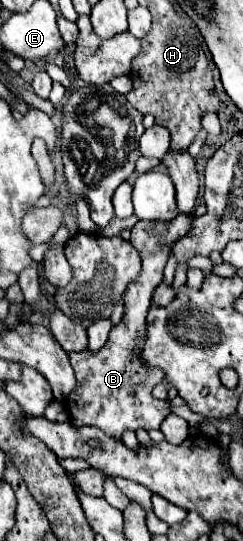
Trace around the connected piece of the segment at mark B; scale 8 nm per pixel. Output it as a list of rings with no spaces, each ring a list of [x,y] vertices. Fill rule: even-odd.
[[[177,215],[173,221],[139,221],[131,229],[131,245],[141,255],[143,267],[141,275],[127,287],[125,291],[125,313],[119,325],[115,325],[109,333],[105,347],[99,353],[79,351],[71,353],[71,367],[77,377],[77,387],[67,397],[67,411],[71,413],[73,426],[99,427],[105,435],[121,439],[125,431],[137,429],[159,429],[163,419],[171,413],[169,401],[159,401],[151,395],[153,387],[163,381],[163,369],[155,369],[143,365],[139,353],[143,353],[143,345],[147,341],[147,313],[151,307],[151,297],[155,287],[163,281],[163,269],[169,259],[171,245],[183,237],[191,229],[191,215]]]

